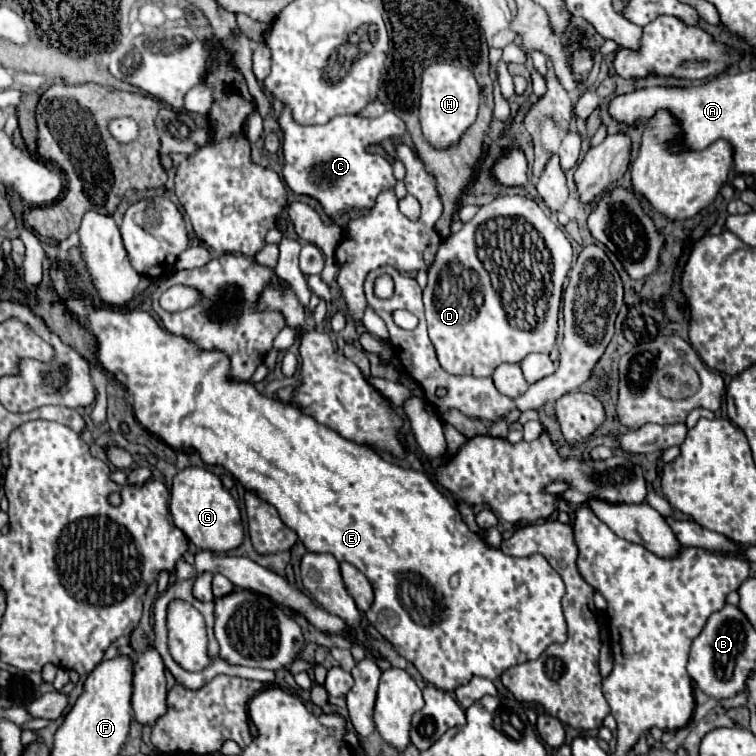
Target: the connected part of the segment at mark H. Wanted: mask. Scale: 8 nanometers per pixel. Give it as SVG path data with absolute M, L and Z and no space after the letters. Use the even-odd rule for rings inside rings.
M439 59L430 65L420 83L419 120L426 141L434 147L450 147L474 123L480 105L480 89L468 68L456 67L452 61Z

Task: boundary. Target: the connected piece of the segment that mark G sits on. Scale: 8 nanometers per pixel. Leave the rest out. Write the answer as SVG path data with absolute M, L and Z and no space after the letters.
M188 467L174 477L174 485L170 491L170 515L178 529L186 533L192 545L200 551L214 551L214 553L228 553L242 545L244 541L244 527L242 517L236 501L232 495L222 487L218 475L202 469L202 467Z

